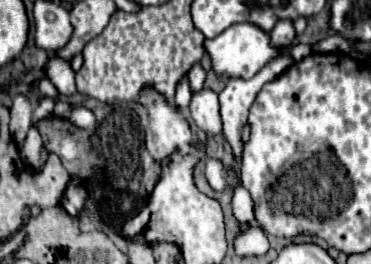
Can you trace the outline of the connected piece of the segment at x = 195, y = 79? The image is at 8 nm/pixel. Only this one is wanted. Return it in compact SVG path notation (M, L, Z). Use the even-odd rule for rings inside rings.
M194 64L194 66L190 68L190 72L186 74L186 78L188 78L188 82L190 82L190 90L192 90L192 92L198 92L198 90L202 88L204 80L206 80L206 72L202 70L200 64Z

